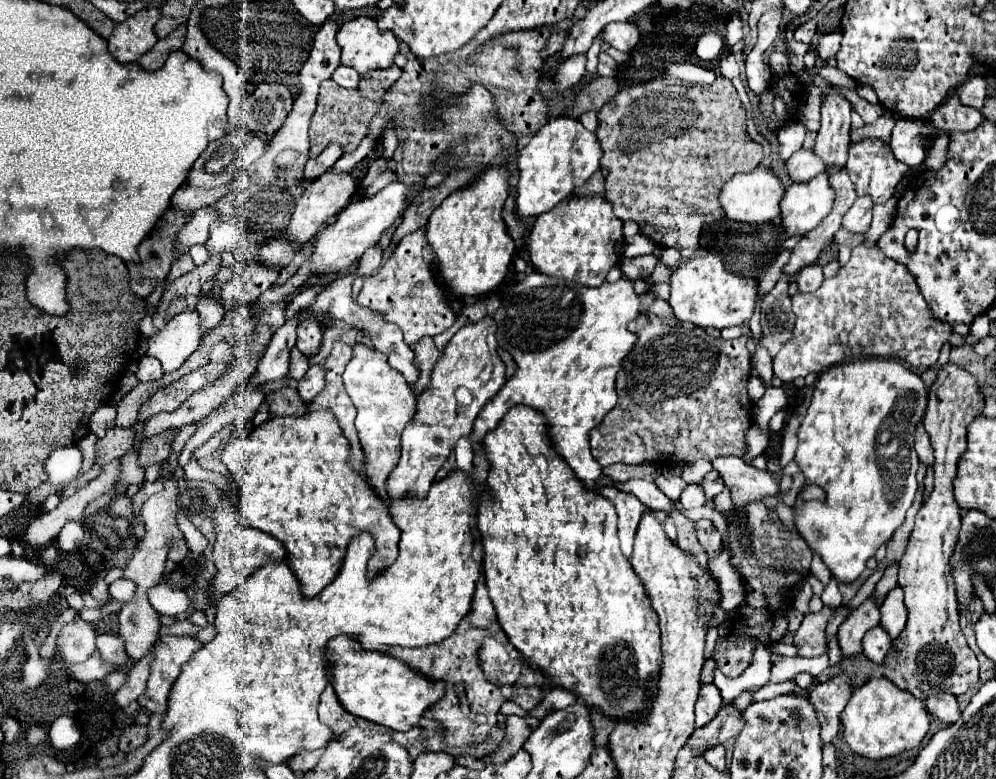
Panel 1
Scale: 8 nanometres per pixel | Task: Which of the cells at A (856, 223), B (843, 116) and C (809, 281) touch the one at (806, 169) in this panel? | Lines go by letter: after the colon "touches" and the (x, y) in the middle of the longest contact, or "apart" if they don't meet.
A: apart
B: touches (820, 157)
C: apart

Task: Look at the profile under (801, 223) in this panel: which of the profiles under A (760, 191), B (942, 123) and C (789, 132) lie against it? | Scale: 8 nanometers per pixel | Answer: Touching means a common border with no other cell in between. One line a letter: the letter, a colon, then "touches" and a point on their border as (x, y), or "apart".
A: touches (781, 201)
B: apart
C: apart

